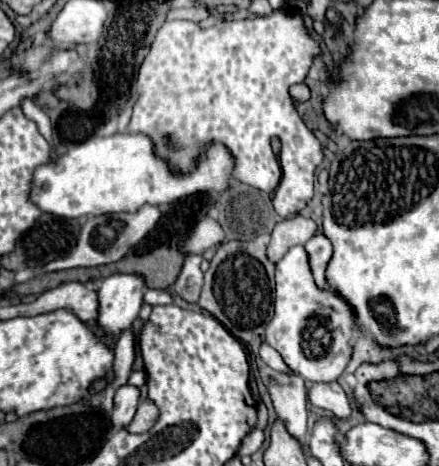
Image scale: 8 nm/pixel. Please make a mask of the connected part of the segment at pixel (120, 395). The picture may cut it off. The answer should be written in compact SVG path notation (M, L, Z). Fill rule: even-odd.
M123 385L115 393L115 409L111 413L111 423L113 425L129 425L139 403L139 387L135 385Z

